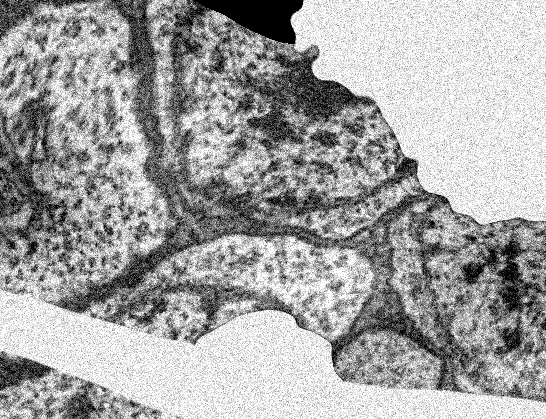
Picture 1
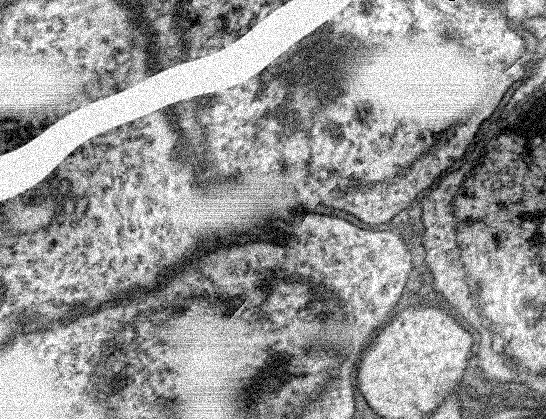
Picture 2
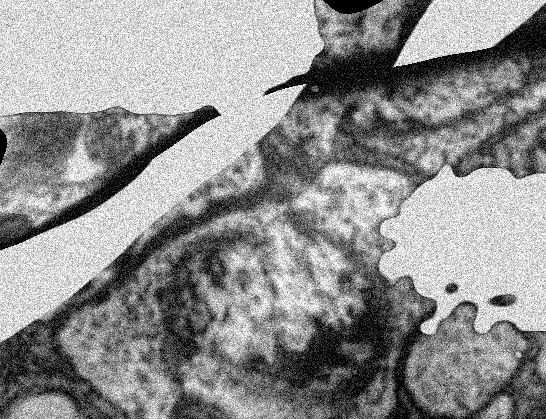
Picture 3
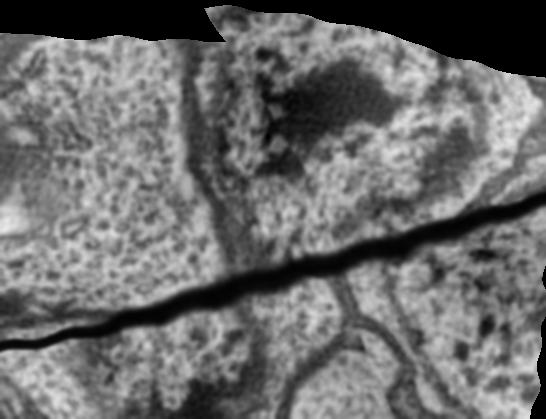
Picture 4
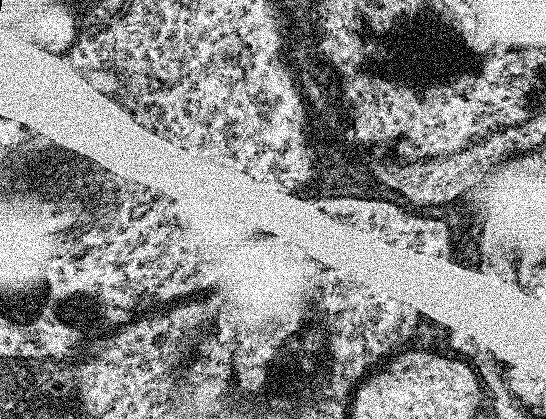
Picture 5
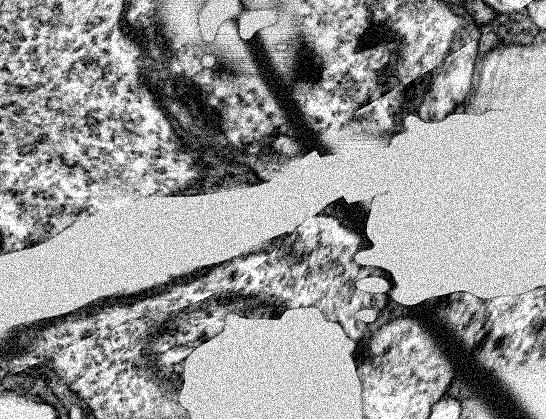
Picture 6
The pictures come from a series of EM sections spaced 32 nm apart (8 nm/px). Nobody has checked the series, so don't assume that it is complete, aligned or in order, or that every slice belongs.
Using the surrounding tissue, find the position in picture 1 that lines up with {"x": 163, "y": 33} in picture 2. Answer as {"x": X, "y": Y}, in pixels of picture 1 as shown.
{"x": 164, "y": 52}

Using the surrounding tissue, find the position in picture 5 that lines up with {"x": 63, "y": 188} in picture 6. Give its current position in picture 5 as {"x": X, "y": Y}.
{"x": 173, "y": 255}

